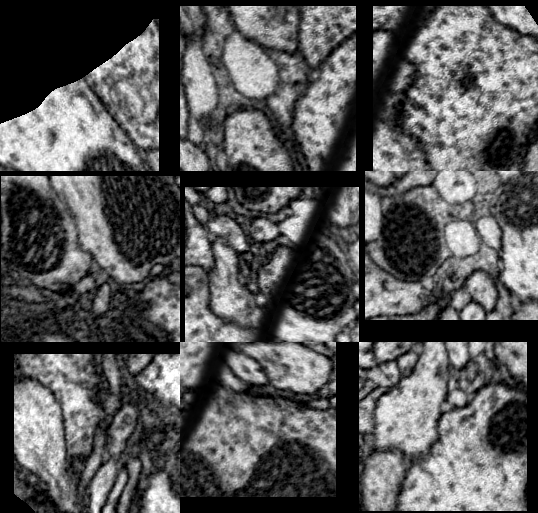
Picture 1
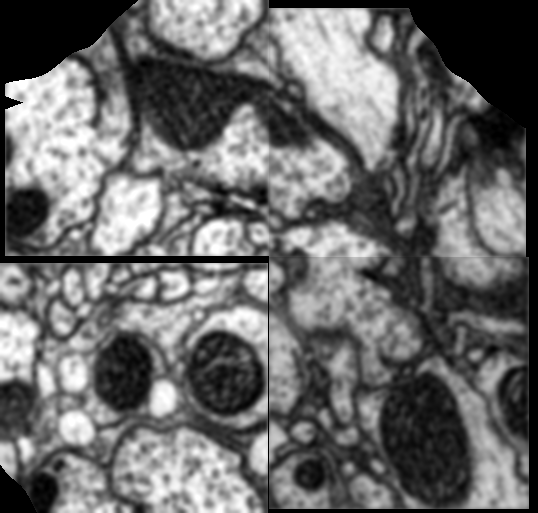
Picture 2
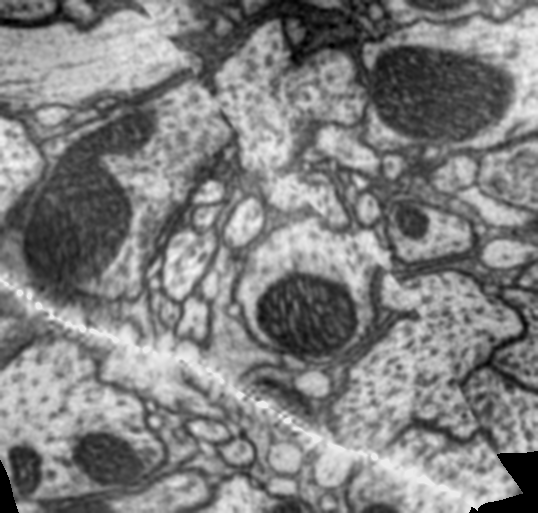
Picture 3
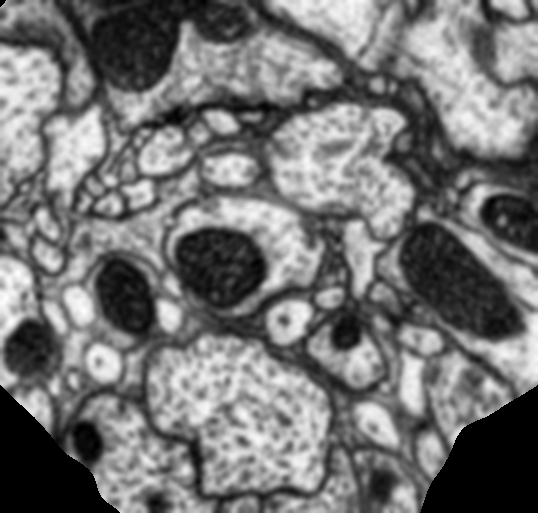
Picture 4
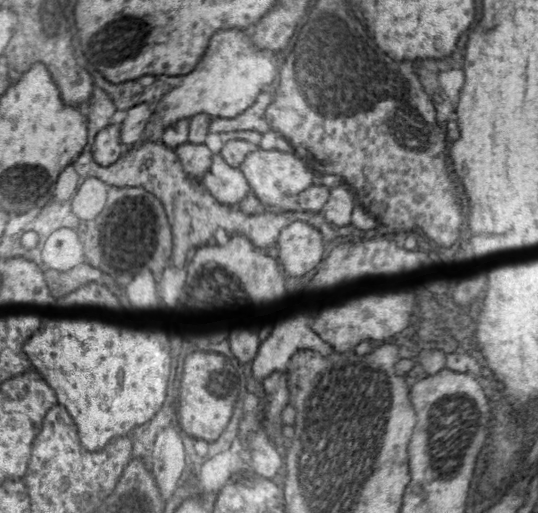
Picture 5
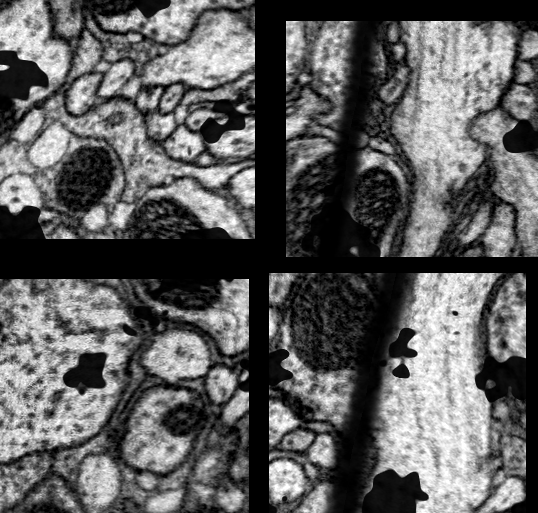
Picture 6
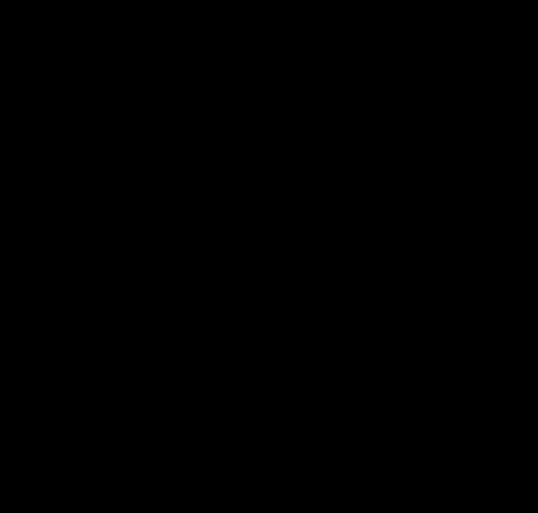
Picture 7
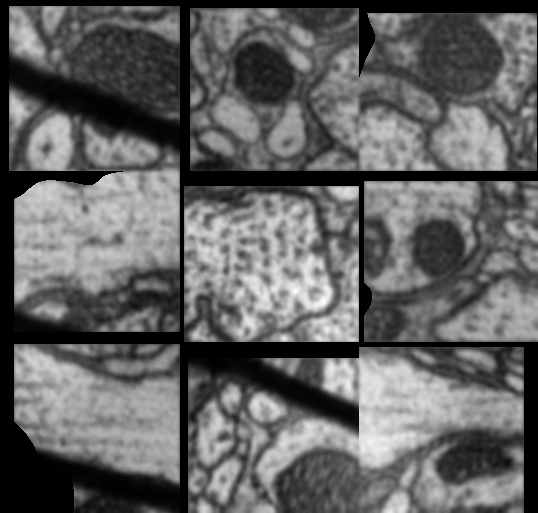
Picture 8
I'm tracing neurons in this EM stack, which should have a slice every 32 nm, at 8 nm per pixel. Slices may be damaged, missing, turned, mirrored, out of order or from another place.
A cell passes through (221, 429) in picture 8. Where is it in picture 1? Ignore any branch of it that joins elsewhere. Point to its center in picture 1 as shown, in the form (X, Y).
(295, 367)

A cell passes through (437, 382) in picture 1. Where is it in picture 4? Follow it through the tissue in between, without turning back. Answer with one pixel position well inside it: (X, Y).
(77, 145)

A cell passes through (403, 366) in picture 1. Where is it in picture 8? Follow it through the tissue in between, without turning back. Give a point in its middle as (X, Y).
(537, 198)

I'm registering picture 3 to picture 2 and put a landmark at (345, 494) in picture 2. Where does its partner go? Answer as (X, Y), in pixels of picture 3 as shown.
(442, 196)

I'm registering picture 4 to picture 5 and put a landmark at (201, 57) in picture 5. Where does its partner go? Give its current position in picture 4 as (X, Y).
(46, 146)

